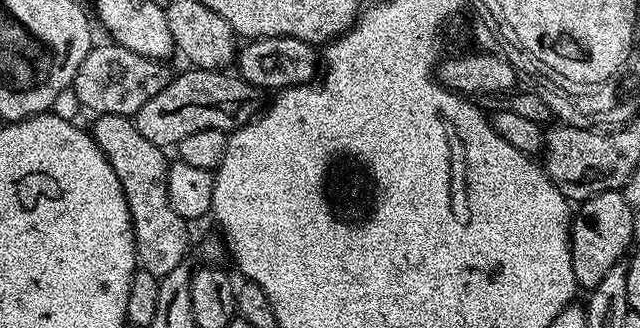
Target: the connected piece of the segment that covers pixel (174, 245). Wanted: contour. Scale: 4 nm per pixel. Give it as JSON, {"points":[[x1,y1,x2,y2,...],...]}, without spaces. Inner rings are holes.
{"points":[[101,114,89,126,91,139,105,152,105,160,117,172,135,233,135,257,138,269,156,276,173,272,173,268,184,265,183,253,187,250,187,230,184,219,178,218,167,202,164,182,167,177,169,158,157,144,149,144,141,132,137,132,134,121,125,114]]}

